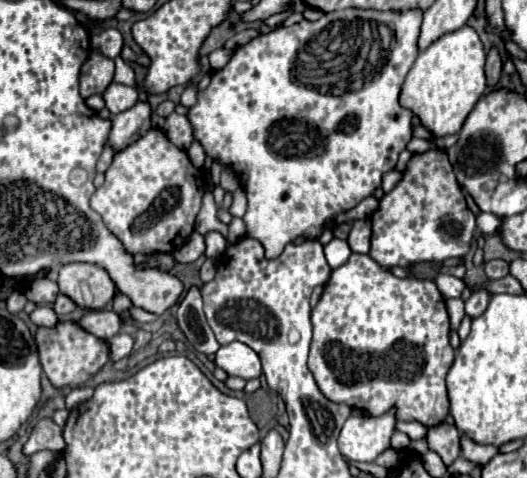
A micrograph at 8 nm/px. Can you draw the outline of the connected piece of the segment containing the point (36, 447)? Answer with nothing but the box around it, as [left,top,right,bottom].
[22,418,65,456]

